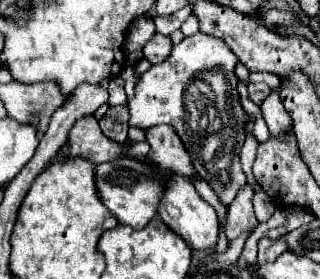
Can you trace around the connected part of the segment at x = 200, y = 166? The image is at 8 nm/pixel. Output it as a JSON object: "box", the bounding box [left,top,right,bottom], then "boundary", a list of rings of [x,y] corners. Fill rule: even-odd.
{"box":[128,32,248,208],"boundary":[[[198,32],[176,44],[172,48],[170,58],[166,58],[162,64],[154,64],[148,72],[144,72],[136,84],[134,98],[128,100],[130,126],[146,130],[158,124],[170,124],[176,128],[192,158],[194,168],[212,186],[212,190],[218,194],[220,202],[226,208],[232,204],[238,190],[248,184],[240,158],[230,158],[230,166],[216,166],[218,162],[212,162],[222,160],[214,158],[218,150],[234,146],[242,148],[246,140],[244,126],[248,114],[240,104],[238,76],[234,72],[236,64],[236,54],[228,48],[228,44],[222,38]],[[188,104],[194,104],[200,112],[218,112],[218,130],[188,130]]]}

